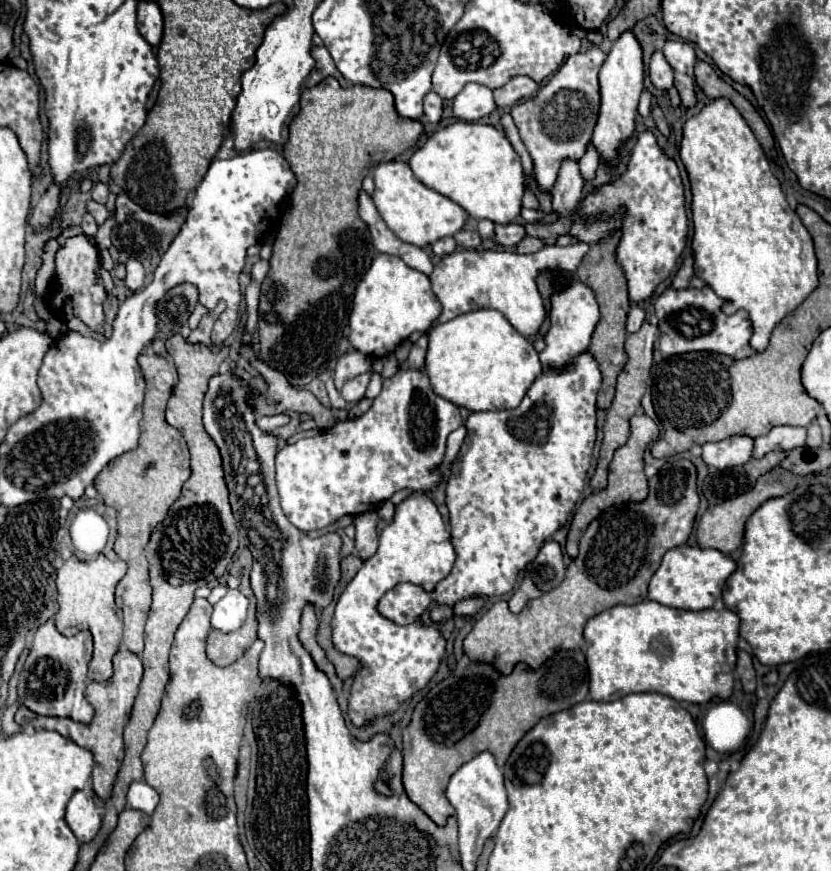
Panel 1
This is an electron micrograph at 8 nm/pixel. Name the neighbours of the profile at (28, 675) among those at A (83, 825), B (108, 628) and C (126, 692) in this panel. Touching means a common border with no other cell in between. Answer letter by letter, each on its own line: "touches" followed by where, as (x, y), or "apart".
A: apart
B: touches (75, 634)
C: touches (90, 704)

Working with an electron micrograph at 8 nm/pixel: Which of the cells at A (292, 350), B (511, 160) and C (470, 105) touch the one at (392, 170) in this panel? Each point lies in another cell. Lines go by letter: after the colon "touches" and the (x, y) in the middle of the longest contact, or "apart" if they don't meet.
A: touches (382, 161)
B: touches (438, 191)
C: apart

